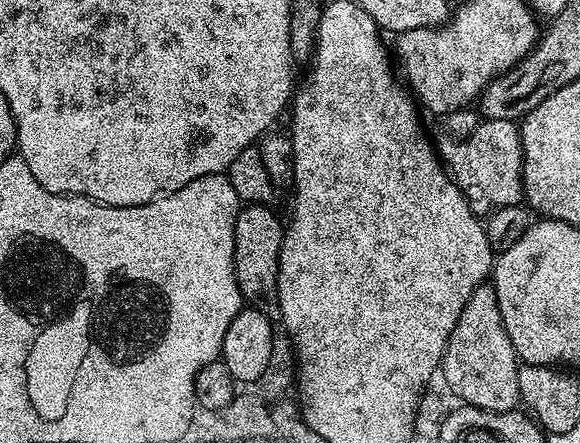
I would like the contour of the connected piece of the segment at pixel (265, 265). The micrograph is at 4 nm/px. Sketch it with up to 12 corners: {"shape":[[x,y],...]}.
{"shape":[[268,204],[241,205],[234,272],[241,299],[277,313],[285,223]]}

